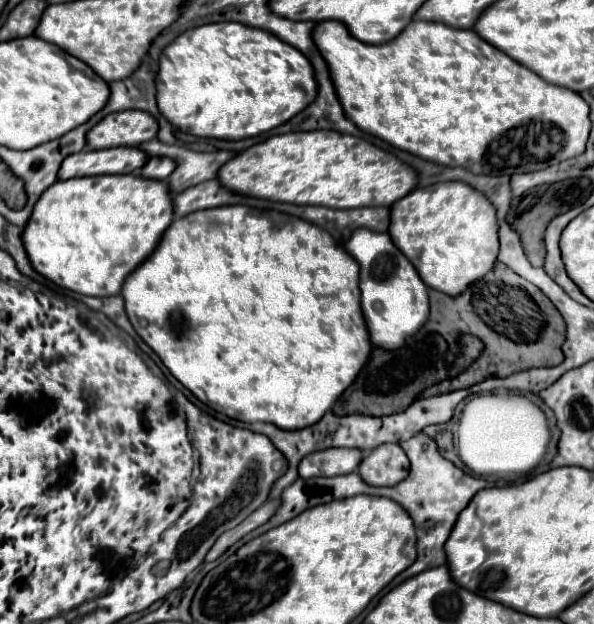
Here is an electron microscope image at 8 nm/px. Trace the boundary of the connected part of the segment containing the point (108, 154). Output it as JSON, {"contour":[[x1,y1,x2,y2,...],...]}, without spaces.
{"contour":[[107,148,71,154,63,160,59,178,69,180,75,176,97,174,133,174,139,172,149,160,149,154,139,148]]}

